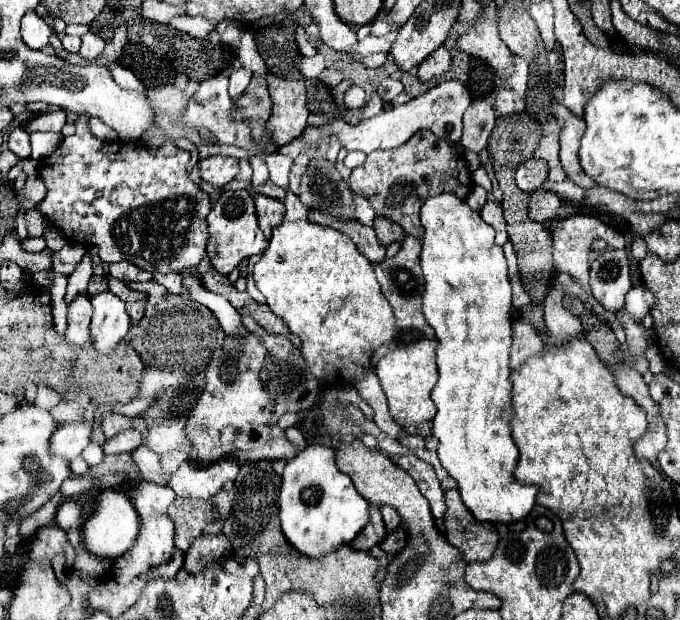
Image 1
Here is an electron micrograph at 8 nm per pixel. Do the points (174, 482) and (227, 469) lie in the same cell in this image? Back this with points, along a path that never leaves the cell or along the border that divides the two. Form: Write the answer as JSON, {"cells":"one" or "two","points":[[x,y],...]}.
{"cells":"one","points":[[201,479]]}

